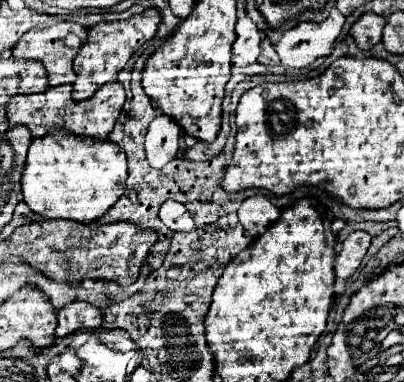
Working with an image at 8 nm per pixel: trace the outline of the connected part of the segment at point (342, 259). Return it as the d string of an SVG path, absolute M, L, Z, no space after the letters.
M352 232L344 242L342 250L336 258L336 276L342 280L348 280L354 276L354 272L360 268L362 258L366 256L370 246L370 234L368 232Z

